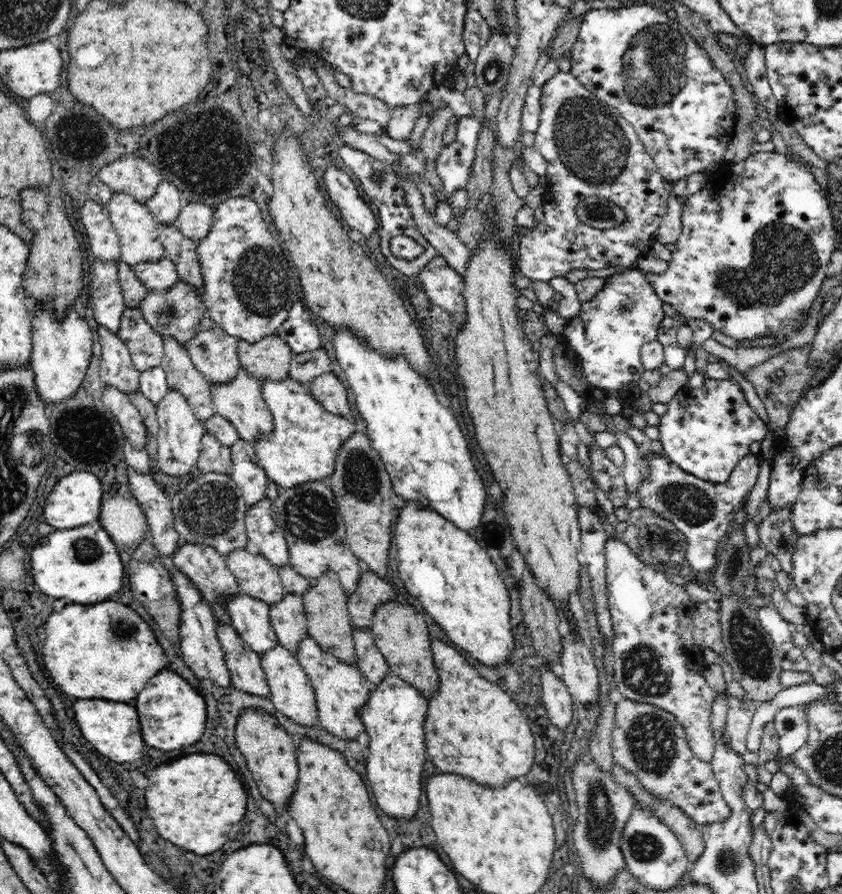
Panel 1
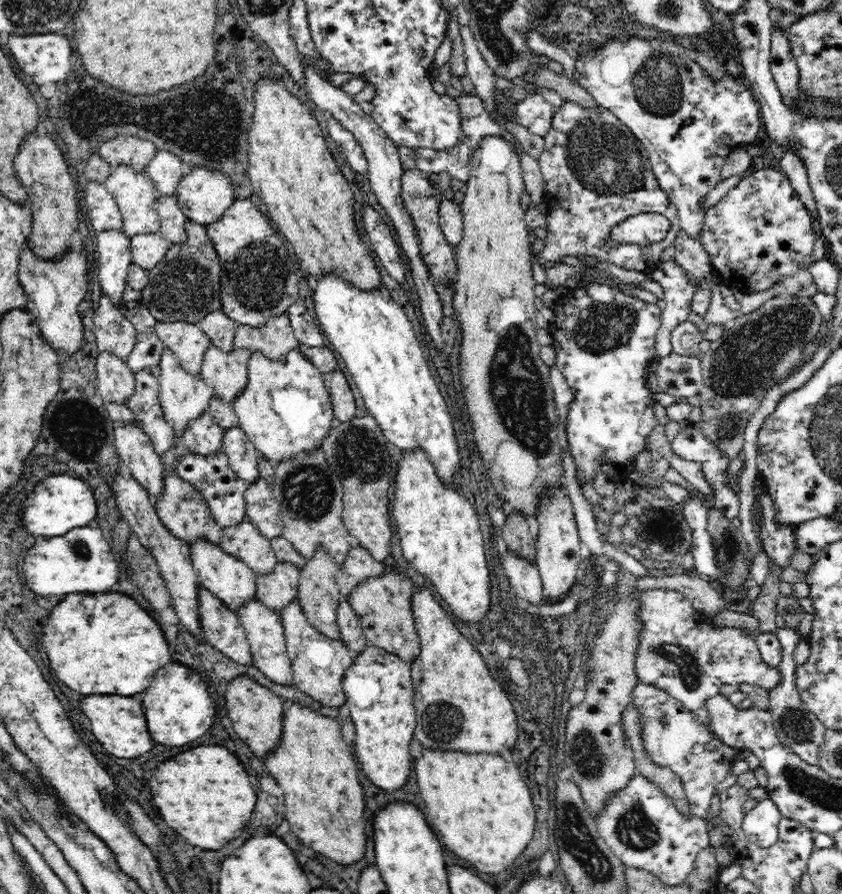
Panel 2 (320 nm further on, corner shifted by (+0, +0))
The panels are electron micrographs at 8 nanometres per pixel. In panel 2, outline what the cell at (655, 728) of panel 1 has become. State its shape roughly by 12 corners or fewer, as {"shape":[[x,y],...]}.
{"shape":[[639,682],[648,758],[682,779],[704,818],[741,751],[692,711]]}

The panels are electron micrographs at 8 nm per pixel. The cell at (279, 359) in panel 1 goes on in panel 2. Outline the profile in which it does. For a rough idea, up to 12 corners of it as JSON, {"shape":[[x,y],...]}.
{"shape":[[288,315],[237,325],[234,345],[278,360],[300,344]]}

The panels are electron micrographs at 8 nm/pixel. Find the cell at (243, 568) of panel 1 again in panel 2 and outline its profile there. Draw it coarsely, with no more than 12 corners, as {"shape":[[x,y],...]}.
{"shape":[[248,520],[223,528],[220,546],[257,576],[278,564],[271,540]]}

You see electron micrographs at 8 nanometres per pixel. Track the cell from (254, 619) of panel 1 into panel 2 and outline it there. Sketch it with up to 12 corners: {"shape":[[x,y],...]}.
{"shape":[[202,538],[188,546],[200,586],[230,610],[256,597],[257,575]]}

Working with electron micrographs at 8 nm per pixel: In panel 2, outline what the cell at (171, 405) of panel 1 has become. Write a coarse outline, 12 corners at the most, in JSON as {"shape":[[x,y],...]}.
{"shape":[[164,347],[159,401],[174,436],[208,410],[214,389]]}

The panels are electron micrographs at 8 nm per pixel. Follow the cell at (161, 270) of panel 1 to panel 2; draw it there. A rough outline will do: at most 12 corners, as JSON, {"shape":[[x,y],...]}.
{"shape":[[159,233],[130,239],[132,262],[149,271],[173,243]]}

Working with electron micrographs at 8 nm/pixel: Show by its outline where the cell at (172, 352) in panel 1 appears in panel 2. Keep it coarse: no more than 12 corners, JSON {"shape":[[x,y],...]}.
{"shape":[[156,321],[181,367],[201,374],[211,342],[197,324]]}

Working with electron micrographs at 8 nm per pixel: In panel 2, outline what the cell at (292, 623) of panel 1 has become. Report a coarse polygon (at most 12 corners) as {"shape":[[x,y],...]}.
{"shape":[[299,568],[257,576],[256,597],[279,613],[297,598]]}

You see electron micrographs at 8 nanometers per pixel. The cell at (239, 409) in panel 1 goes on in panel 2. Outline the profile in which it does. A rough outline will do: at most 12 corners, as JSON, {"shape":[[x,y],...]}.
{"shape":[[210,343],[201,377],[234,402],[247,385],[253,352]]}

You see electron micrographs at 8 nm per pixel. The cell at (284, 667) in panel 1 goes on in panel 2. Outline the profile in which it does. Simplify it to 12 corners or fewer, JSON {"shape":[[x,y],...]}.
{"shape":[[257,597],[236,613],[252,665],[294,684],[281,614]]}

